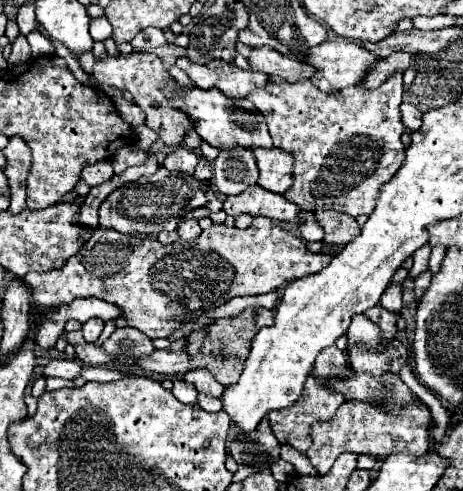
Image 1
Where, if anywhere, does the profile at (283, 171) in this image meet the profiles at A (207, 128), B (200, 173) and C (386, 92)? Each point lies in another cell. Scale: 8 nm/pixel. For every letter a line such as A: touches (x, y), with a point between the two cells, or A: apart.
A: touches (263, 147)
B: apart
C: touches (292, 166)

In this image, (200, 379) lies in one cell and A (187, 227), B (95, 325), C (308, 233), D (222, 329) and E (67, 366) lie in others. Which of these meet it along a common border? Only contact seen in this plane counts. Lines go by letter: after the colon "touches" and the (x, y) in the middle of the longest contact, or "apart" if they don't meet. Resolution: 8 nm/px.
A: apart
B: apart
C: apart
D: touches (209, 373)
E: apart

